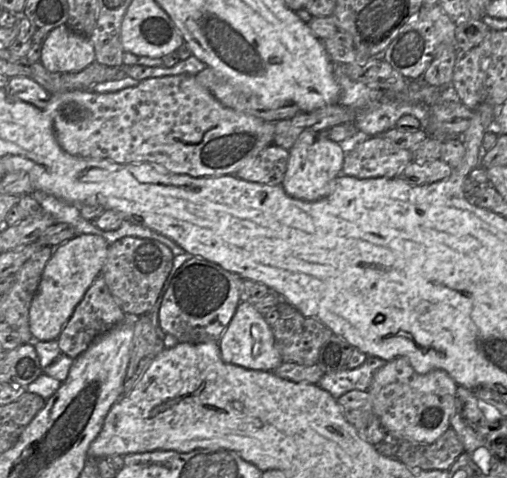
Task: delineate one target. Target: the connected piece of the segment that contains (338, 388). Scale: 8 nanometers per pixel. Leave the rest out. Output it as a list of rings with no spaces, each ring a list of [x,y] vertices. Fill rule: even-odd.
[[[368,356],[365,362],[357,368],[325,373],[317,383],[328,391],[335,399],[351,390],[368,390],[374,373],[386,361],[374,356]]]

